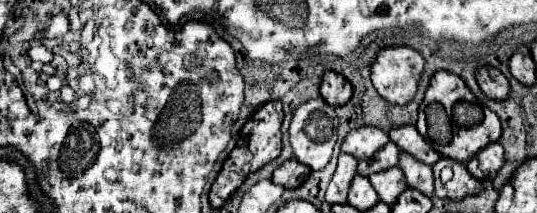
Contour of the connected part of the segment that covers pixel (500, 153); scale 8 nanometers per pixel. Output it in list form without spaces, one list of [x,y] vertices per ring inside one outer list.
[[[496,141],[496,143],[490,143],[488,147],[484,147],[482,151],[478,151],[478,155],[474,155],[472,159],[468,159],[466,167],[480,181],[482,179],[492,179],[500,171],[502,159],[504,159],[504,149]]]

